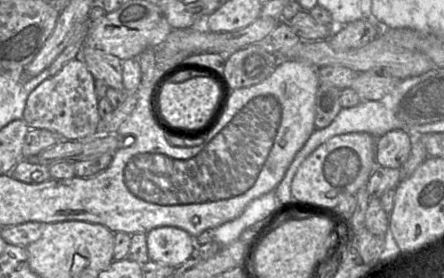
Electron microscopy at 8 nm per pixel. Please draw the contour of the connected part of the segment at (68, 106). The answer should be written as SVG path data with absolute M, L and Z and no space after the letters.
M77 57L30 93L22 120L29 129L46 129L57 133L62 140L94 137L100 123L98 100L95 79L81 57Z

